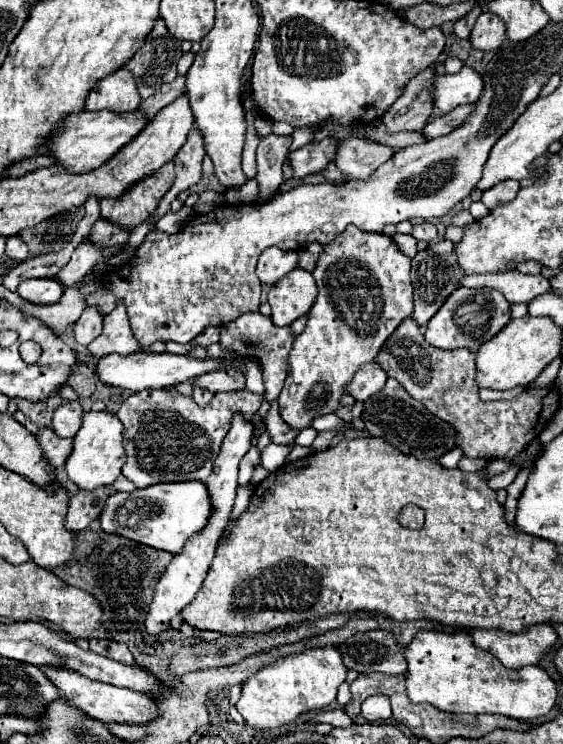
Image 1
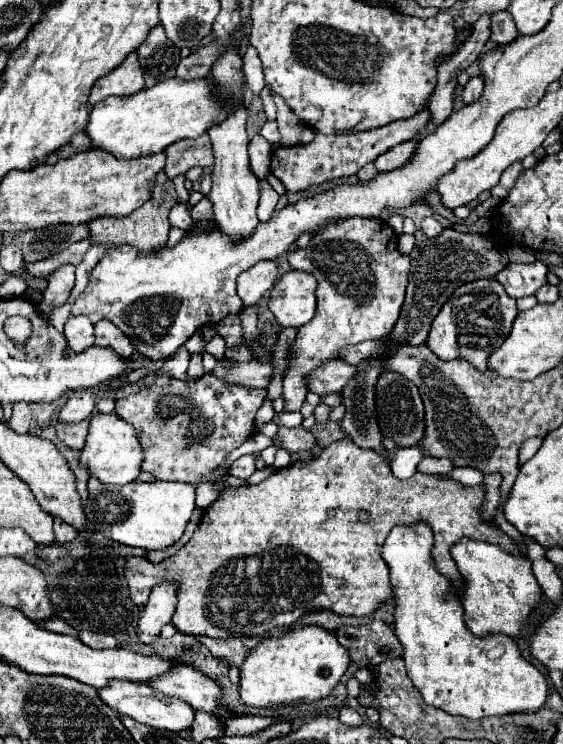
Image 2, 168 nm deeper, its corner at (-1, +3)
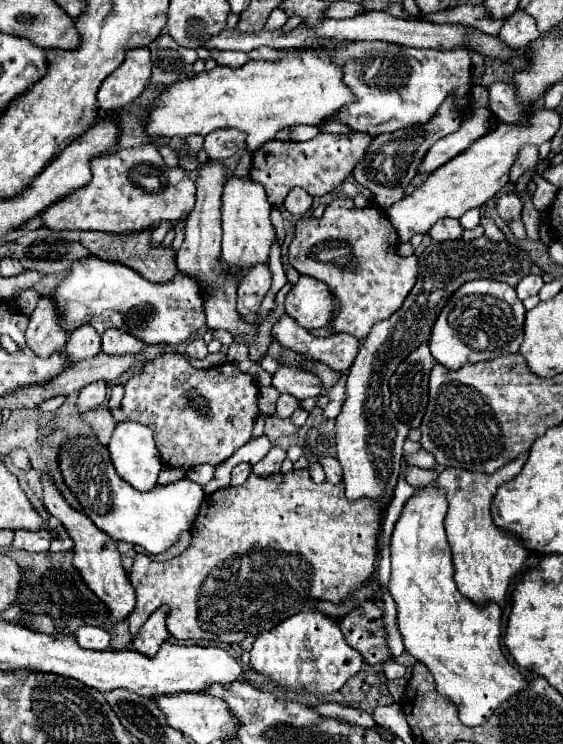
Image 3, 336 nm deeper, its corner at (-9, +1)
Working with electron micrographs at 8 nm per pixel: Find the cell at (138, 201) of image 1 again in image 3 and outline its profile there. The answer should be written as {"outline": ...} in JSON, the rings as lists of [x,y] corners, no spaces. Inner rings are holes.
{"outline":[[[151,228],[139,230],[139,232],[129,232],[129,234],[109,234],[109,232],[87,230],[87,232],[81,232],[81,244],[87,246],[87,250],[93,256],[103,258],[103,260],[123,262],[123,264],[135,268],[141,276],[147,276],[147,280],[151,280],[151,282],[167,282],[177,274],[175,250],[171,246],[167,246],[167,248],[161,248],[159,244],[151,246],[151,236],[153,236]]]}

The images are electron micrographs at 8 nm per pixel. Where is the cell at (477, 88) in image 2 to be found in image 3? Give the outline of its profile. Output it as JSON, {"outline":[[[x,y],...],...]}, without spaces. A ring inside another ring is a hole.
{"outline":[[[493,82],[489,86],[487,108],[491,110],[493,116],[497,116],[499,122],[509,124],[525,120],[525,116],[531,112],[531,108],[527,108],[527,112],[515,112],[515,88],[511,88],[511,84],[507,82]]]}

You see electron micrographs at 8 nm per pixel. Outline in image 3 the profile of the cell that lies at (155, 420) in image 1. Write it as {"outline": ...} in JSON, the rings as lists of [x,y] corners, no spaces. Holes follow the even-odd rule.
{"outline":[[[167,352],[155,360],[155,364],[147,364],[141,374],[135,374],[125,384],[125,398],[121,402],[121,410],[127,420],[145,424],[153,430],[155,442],[161,454],[161,460],[179,470],[189,470],[201,464],[221,464],[225,462],[237,448],[241,448],[253,434],[255,422],[261,416],[259,404],[259,388],[253,378],[233,364],[219,364],[209,370],[195,370],[189,366],[183,354]]]}

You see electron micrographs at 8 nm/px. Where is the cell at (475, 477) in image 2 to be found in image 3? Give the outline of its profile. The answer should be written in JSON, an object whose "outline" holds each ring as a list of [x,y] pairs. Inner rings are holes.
{"outline":[[[411,466],[409,472],[407,472],[407,482],[411,486],[417,486],[417,488],[425,488],[427,484],[431,486],[435,480],[437,480],[439,472],[437,470],[421,470],[417,466]]]}

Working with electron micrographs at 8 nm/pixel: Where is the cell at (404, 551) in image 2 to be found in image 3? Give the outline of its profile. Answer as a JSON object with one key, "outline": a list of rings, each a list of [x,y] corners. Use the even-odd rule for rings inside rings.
{"outline":[[[421,488],[417,490],[409,502],[403,506],[403,512],[395,524],[395,530],[393,530],[393,536],[391,536],[391,584],[389,584],[389,590],[391,590],[391,596],[395,598],[397,602],[397,624],[399,624],[399,632],[403,636],[403,642],[405,642],[405,648],[407,652],[421,664],[425,664],[429,668],[429,672],[433,674],[433,680],[435,680],[435,688],[437,688],[437,694],[449,698],[457,710],[459,710],[459,720],[465,724],[465,726],[481,726],[485,724],[491,714],[505,702],[509,700],[511,696],[523,692],[529,688],[529,678],[519,672],[513,664],[507,662],[505,654],[503,654],[503,648],[501,648],[501,608],[495,606],[495,604],[489,604],[485,608],[477,608],[473,602],[469,602],[455,586],[455,580],[453,580],[453,562],[451,562],[451,548],[447,544],[447,538],[445,538],[445,528],[443,528],[443,520],[445,520],[445,514],[447,514],[447,500],[443,496],[443,490],[439,488]]]}

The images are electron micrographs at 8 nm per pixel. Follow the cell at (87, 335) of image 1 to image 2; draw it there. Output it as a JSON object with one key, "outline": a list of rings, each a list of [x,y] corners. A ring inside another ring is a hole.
{"outline":[[[71,316],[63,334],[67,338],[67,346],[73,352],[83,352],[93,346],[93,324],[87,316]]]}

